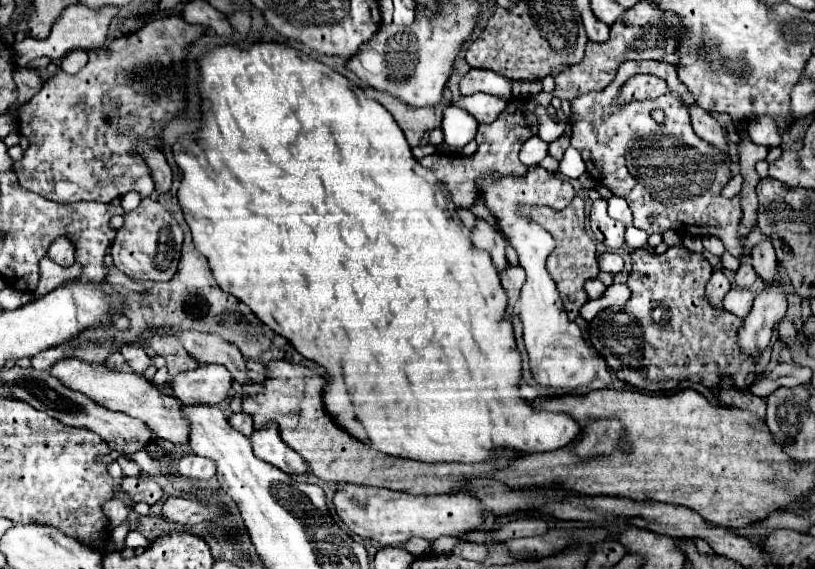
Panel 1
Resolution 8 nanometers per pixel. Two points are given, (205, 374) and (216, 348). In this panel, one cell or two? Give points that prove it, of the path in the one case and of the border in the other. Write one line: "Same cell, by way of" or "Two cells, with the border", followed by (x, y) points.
Two cells, with the border (201, 364), (214, 362), (224, 365), (232, 374), (233, 380)

